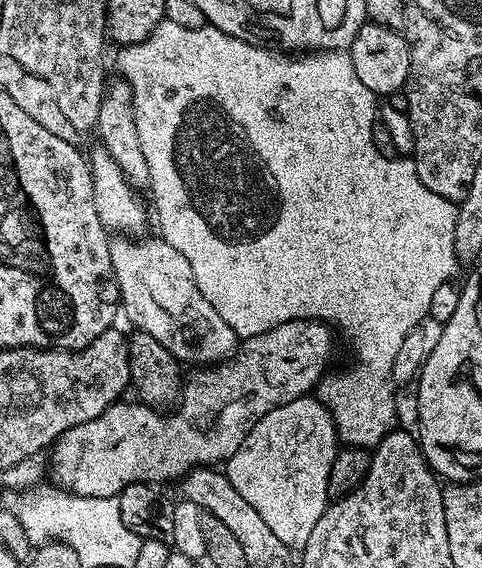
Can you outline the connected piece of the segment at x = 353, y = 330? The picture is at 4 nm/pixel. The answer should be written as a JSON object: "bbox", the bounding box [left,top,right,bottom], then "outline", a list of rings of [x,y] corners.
{"bbox":[115,20,461,552],"outline":[[[166,20],[159,22],[145,40],[124,45],[120,50],[123,51],[115,58],[119,65],[118,77],[127,83],[129,101],[135,113],[137,137],[141,140],[141,152],[145,152],[145,164],[149,164],[149,195],[151,194],[151,202],[155,205],[154,221],[155,218],[159,221],[157,234],[169,244],[173,244],[173,248],[177,248],[177,252],[181,252],[185,260],[189,260],[189,268],[193,268],[193,280],[197,280],[201,296],[205,296],[205,300],[213,304],[217,316],[221,316],[221,320],[225,320],[225,324],[229,324],[229,328],[233,328],[233,332],[240,339],[264,334],[298,318],[310,318],[330,324],[351,341],[351,350],[355,353],[355,367],[348,374],[332,373],[324,377],[317,387],[317,395],[319,394],[324,407],[315,396],[308,396],[289,400],[289,404],[273,408],[247,433],[241,448],[237,448],[237,452],[233,452],[233,456],[225,463],[225,473],[233,488],[237,488],[241,497],[261,515],[261,520],[269,524],[277,540],[281,540],[281,544],[285,544],[293,552],[302,551],[305,540],[309,540],[313,527],[317,525],[317,520],[321,520],[329,505],[329,468],[333,468],[337,453],[335,430],[339,433],[344,447],[374,448],[385,435],[396,429],[397,387],[393,380],[393,359],[401,349],[405,336],[409,336],[411,329],[430,315],[433,295],[437,288],[452,281],[456,277],[455,269],[461,266],[460,259],[455,257],[456,203],[447,198],[438,198],[437,192],[425,188],[410,157],[386,158],[381,156],[381,152],[377,152],[377,144],[373,144],[377,96],[369,92],[365,84],[361,84],[357,71],[353,69],[350,53],[320,50],[288,56],[278,49],[229,36],[210,24],[201,28],[181,28],[181,24]]]}

